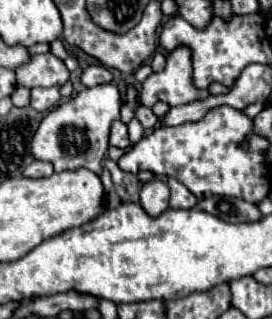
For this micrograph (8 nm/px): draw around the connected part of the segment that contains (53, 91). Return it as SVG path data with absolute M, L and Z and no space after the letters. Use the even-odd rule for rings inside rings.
M47 87L47 89L31 89L31 107L37 111L49 111L59 103L59 87Z

